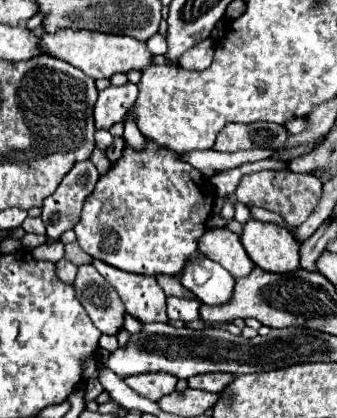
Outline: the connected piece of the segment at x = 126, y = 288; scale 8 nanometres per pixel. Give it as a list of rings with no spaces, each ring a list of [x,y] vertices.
[[[93,261],[93,265],[115,287],[129,315],[141,323],[167,323],[165,293],[153,277],[119,271],[103,261]]]

